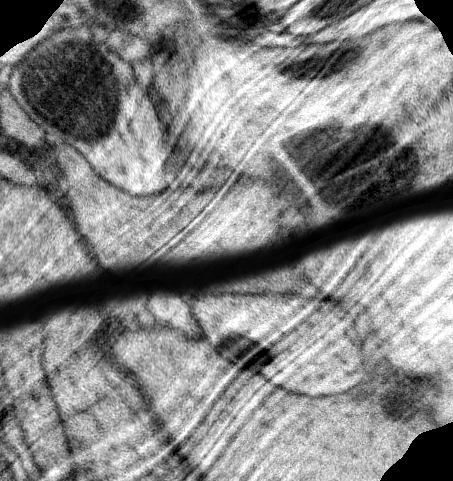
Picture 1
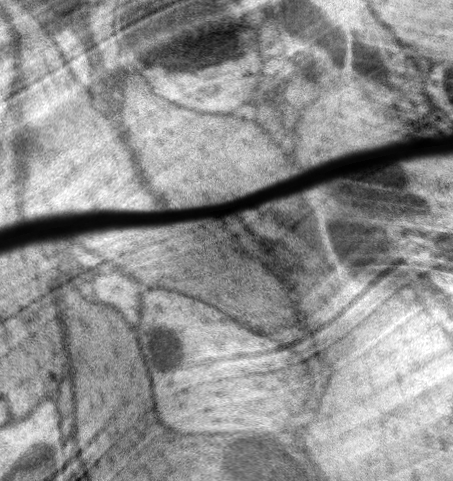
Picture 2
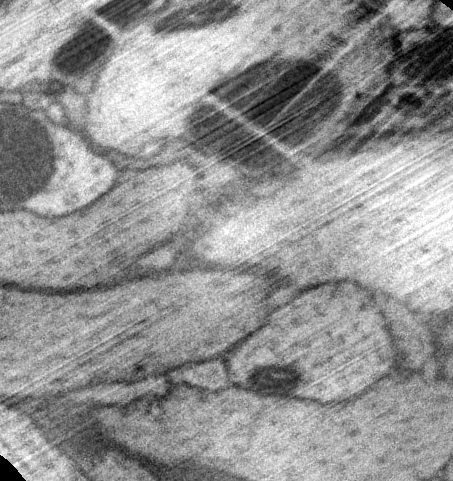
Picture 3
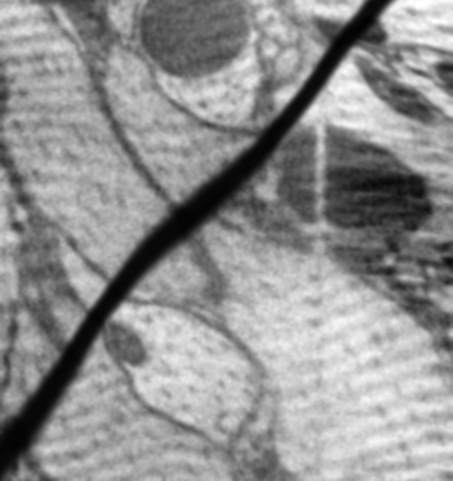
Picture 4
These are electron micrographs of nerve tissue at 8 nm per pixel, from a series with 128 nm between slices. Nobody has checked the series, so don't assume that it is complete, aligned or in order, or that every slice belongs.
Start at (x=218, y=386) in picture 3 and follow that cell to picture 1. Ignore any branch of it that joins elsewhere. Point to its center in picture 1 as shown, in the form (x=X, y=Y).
(x=162, y=304)

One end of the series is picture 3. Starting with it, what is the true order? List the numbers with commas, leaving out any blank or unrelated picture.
3, 4, 1, 2

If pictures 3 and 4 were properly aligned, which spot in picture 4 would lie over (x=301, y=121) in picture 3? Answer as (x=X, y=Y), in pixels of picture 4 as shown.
(x=357, y=211)

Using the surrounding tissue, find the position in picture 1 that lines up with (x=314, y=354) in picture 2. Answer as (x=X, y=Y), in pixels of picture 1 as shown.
(x=348, y=287)

